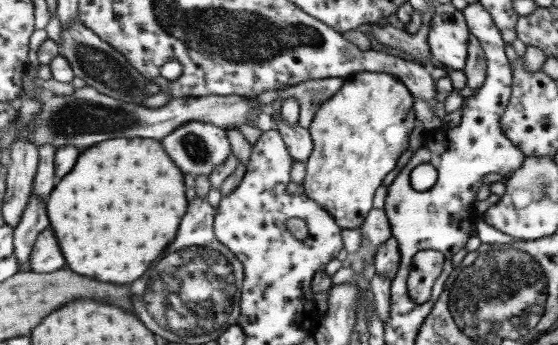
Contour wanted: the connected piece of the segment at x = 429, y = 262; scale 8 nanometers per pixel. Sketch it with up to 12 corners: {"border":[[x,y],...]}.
{"border":[[436,250],[418,252],[410,272],[410,296],[430,297],[444,258]]}

